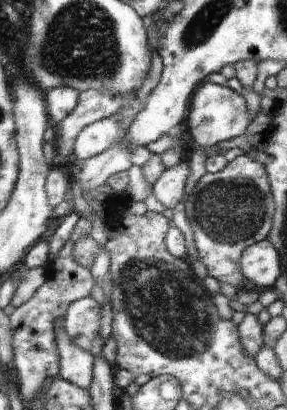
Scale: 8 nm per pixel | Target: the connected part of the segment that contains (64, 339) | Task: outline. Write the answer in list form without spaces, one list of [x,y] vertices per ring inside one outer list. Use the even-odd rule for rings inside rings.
[[[55,321],[55,347],[59,353],[59,375],[57,377],[77,385],[81,389],[89,389],[93,379],[94,358],[91,352],[79,349],[65,333],[64,321]]]

